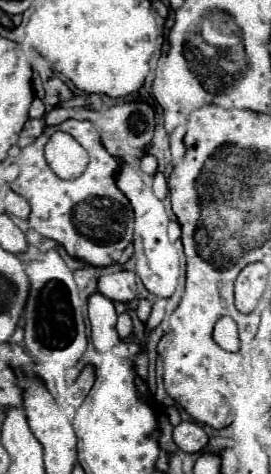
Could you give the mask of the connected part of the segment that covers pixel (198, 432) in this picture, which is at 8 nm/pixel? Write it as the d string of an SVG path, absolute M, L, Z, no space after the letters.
M182 421L174 427L174 443L186 453L200 453L208 445L208 435L198 423Z

